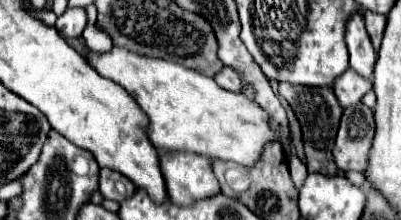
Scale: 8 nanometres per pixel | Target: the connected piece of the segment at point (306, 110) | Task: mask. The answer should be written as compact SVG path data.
M280 83L280 95L290 103L290 107L294 109L294 113L302 125L308 171L310 173L322 173L322 175L336 175L336 165L332 159L332 147L334 147L342 107L338 103L332 87L304 87L304 85Z

